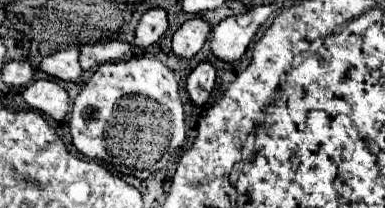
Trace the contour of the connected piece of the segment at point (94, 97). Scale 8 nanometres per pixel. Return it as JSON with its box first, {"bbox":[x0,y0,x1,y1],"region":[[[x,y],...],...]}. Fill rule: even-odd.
{"bbox":[69,57,185,179],"region":[[[153,57],[99,65],[99,69],[85,83],[73,103],[69,117],[69,133],[73,145],[81,155],[107,163],[119,175],[147,179],[155,171],[163,169],[177,155],[177,149],[185,141],[185,109],[175,73]]]}

